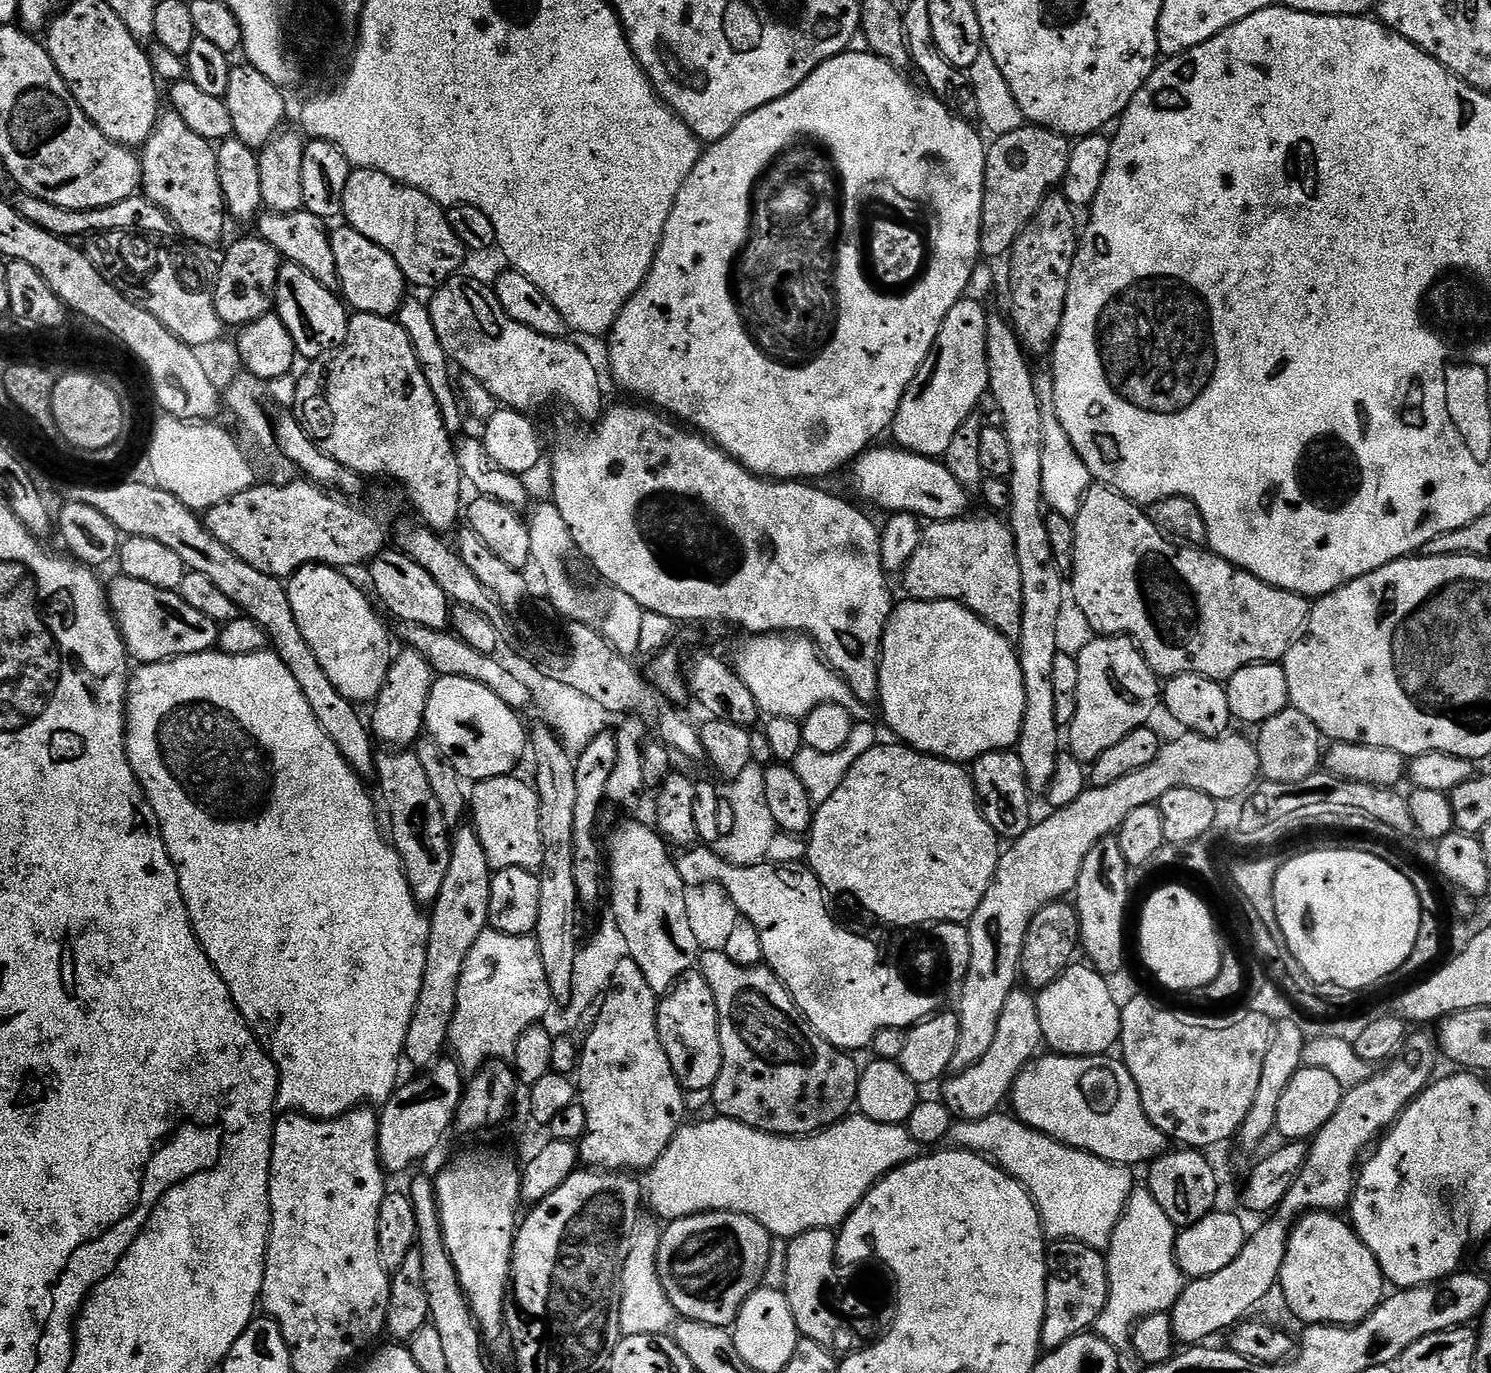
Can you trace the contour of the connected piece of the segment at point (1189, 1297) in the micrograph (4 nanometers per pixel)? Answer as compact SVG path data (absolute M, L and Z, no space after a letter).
M1428 1030L1413 1031L1404 1042L1402 1054L1385 1063L1361 1085L1345 1091L1342 1102L1338 1102L1338 1110L1334 1110L1334 1118L1330 1118L1320 1133L1312 1137L1306 1162L1280 1204L1278 1214L1265 1219L1268 1221L1253 1236L1251 1233L1247 1237L1238 1258L1234 1258L1226 1270L1218 1270L1218 1274L1201 1280L1189 1279L1185 1283L1170 1313L1172 1329L1181 1345L1196 1346L1207 1341L1204 1340L1207 1336L1235 1329L1251 1313L1248 1312L1251 1308L1258 1307L1274 1292L1280 1279L1280 1267L1286 1258L1288 1234L1294 1221L1301 1214L1336 1214L1341 1211L1339 1208L1349 1207L1352 1189L1356 1186L1358 1165L1366 1149L1381 1135L1382 1130L1387 1130L1404 1113L1406 1105L1428 1087L1434 1076L1432 1071L1436 1068L1436 1058L1437 1037Z

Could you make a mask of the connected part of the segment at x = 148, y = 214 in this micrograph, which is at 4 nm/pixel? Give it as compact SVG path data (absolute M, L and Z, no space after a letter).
M17 191L15 195L14 207L18 214L22 214L22 218L34 222L38 230L46 230L69 242L75 241L75 236L87 238L102 232L131 232L148 238L160 238L156 236L168 236L176 232L176 223L143 194L122 198L122 202L114 202L114 206L102 206L94 210L66 210L66 206L54 206L54 202L46 202L46 198L34 198L29 192Z

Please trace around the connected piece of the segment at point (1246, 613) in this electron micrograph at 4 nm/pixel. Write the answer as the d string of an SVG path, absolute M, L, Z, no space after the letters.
M1096 482L1088 489L1072 529L1071 599L1072 596L1076 599L1093 633L1127 636L1129 640L1135 640L1148 665L1161 678L1189 672L1226 682L1238 674L1238 670L1251 664L1283 661L1290 646L1305 631L1310 611L1309 597L1270 586L1244 568L1223 560L1207 547L1181 546L1173 542L1141 505L1127 500L1122 493L1105 484Z

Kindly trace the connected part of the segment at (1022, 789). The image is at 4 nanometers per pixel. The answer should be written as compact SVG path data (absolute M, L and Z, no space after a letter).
M1015 750L982 754L971 761L970 775L972 785L976 788L976 799L980 801L980 811L997 836L1011 842L1026 834L1026 830L1034 823L1033 797L1030 795L1028 779L1022 770L1022 758L1019 754Z

